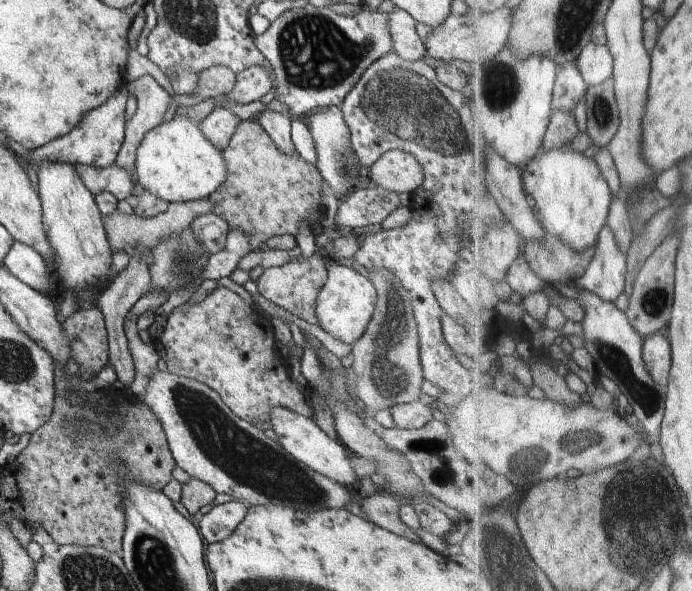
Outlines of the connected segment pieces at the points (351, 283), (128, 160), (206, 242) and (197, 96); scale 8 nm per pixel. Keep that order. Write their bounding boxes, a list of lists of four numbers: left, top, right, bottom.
[[317,260,377,345],[115,76,172,173],[190,213,231,255],[190,66,237,104]]

